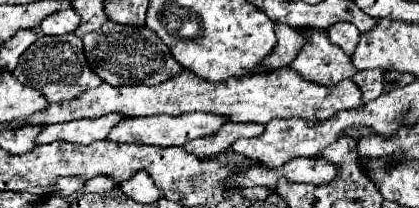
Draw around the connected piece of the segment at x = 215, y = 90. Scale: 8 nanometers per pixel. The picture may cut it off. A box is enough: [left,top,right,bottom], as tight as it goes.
[24,68,362,124]

